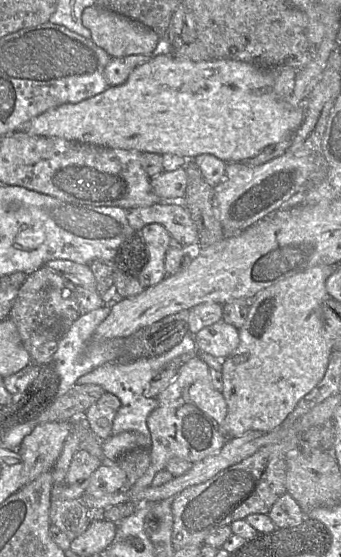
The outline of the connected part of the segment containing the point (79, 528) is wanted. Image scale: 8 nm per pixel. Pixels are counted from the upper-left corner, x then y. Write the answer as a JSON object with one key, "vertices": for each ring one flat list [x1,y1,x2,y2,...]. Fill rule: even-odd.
{"vertices":[[51,498,50,523,64,532,70,541,84,533,90,523,88,509,80,500]]}

